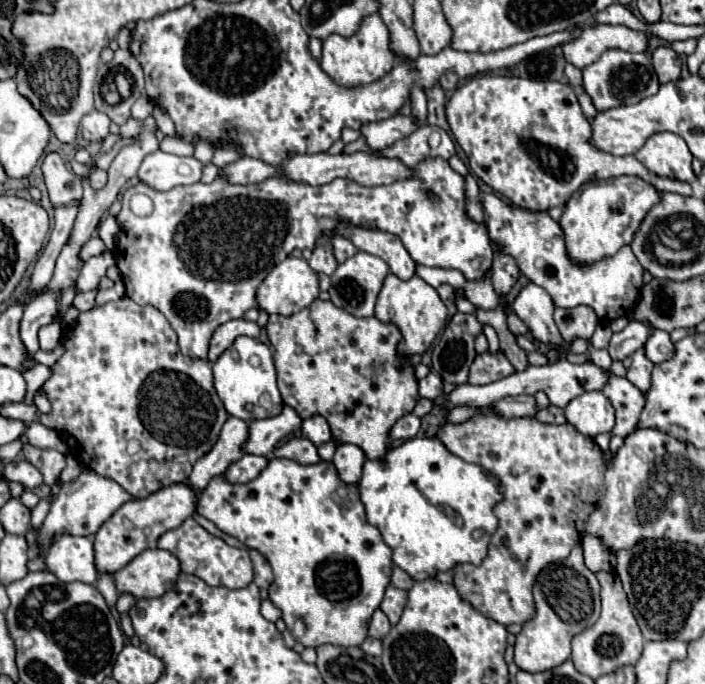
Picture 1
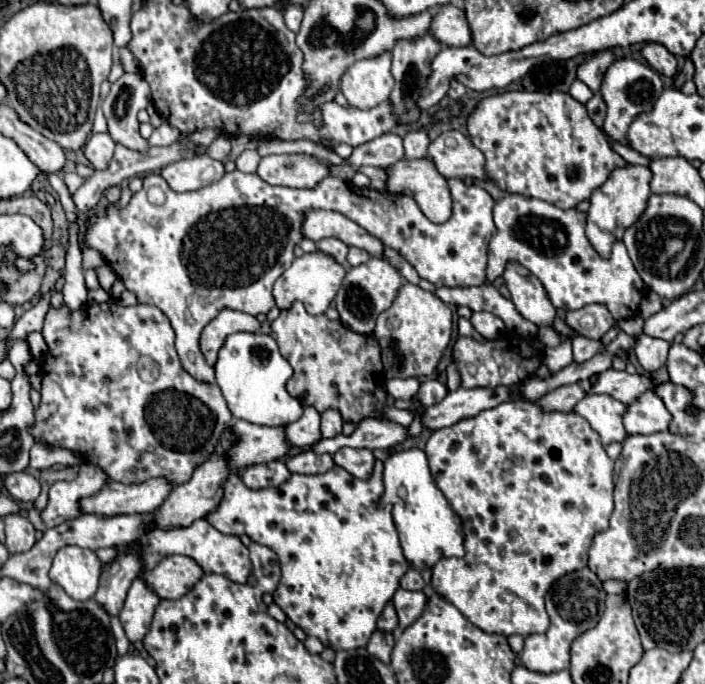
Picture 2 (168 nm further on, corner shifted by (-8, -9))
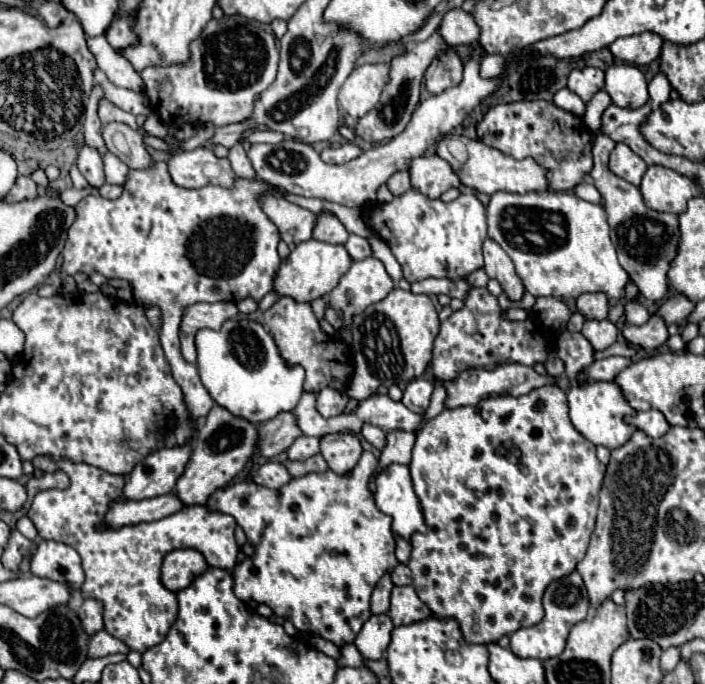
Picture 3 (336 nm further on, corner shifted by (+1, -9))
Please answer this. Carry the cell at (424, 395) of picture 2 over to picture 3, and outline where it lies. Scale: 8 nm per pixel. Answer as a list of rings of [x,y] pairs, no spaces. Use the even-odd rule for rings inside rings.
[[[416,378],[416,380],[412,380],[412,382],[406,386],[404,396],[402,396],[402,404],[404,404],[408,410],[412,410],[412,412],[422,414],[422,412],[428,408],[428,404],[430,404],[432,390],[434,390],[434,386],[432,386],[430,380]]]

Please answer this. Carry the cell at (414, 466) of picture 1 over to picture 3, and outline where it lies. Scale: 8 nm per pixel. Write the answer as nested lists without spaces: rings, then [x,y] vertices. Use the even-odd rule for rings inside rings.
[[[390,464],[380,472],[376,478],[376,506],[392,518],[392,530],[406,540],[426,528],[408,466]]]

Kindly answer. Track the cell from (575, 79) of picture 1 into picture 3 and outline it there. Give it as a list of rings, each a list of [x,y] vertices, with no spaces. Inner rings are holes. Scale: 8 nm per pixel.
[[[562,88],[554,94],[552,104],[566,110],[566,112],[570,112],[570,114],[574,114],[574,116],[578,116],[578,118],[582,118],[584,112],[586,112],[586,104],[582,102],[582,98],[578,98],[574,92],[570,92],[566,88]]]

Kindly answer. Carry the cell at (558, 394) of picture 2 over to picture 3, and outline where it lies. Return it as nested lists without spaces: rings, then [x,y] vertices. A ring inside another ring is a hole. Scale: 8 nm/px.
[[[610,356],[610,358],[604,358],[604,360],[596,360],[586,368],[584,374],[578,374],[576,384],[578,384],[578,380],[582,382],[582,378],[590,378],[590,382],[594,382],[594,380],[614,380],[616,374],[622,372],[626,366],[630,366],[630,358],[624,358],[624,356]]]

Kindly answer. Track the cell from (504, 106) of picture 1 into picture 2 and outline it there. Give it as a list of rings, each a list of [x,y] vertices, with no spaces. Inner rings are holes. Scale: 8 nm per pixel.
[[[517,90],[483,98],[479,106],[467,116],[467,132],[471,144],[485,154],[487,178],[491,178],[503,192],[539,198],[561,210],[571,210],[579,202],[589,200],[591,192],[599,188],[615,168],[629,166],[617,152],[611,150],[603,132],[587,116],[585,106],[565,92],[545,94]]]

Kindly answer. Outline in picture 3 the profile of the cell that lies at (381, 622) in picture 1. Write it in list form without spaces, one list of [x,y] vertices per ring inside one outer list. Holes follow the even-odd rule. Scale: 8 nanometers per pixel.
[[[386,572],[372,592],[372,614],[386,614],[390,608],[390,592],[392,592],[390,572]]]

